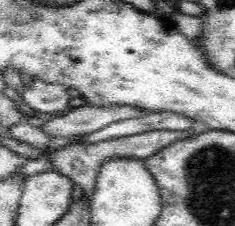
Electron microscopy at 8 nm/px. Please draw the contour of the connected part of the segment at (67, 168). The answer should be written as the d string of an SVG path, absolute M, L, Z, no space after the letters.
M157 129L145 133L138 133L115 139L93 142L88 144L69 144L68 146L59 147L49 155L52 169L61 172L68 177L73 183L80 185L83 189L85 198L91 197L99 175L100 168L108 161L114 158L131 158L135 160L145 160L158 153L160 149L167 147L170 143L179 139L189 137L190 131L171 131L170 129Z

